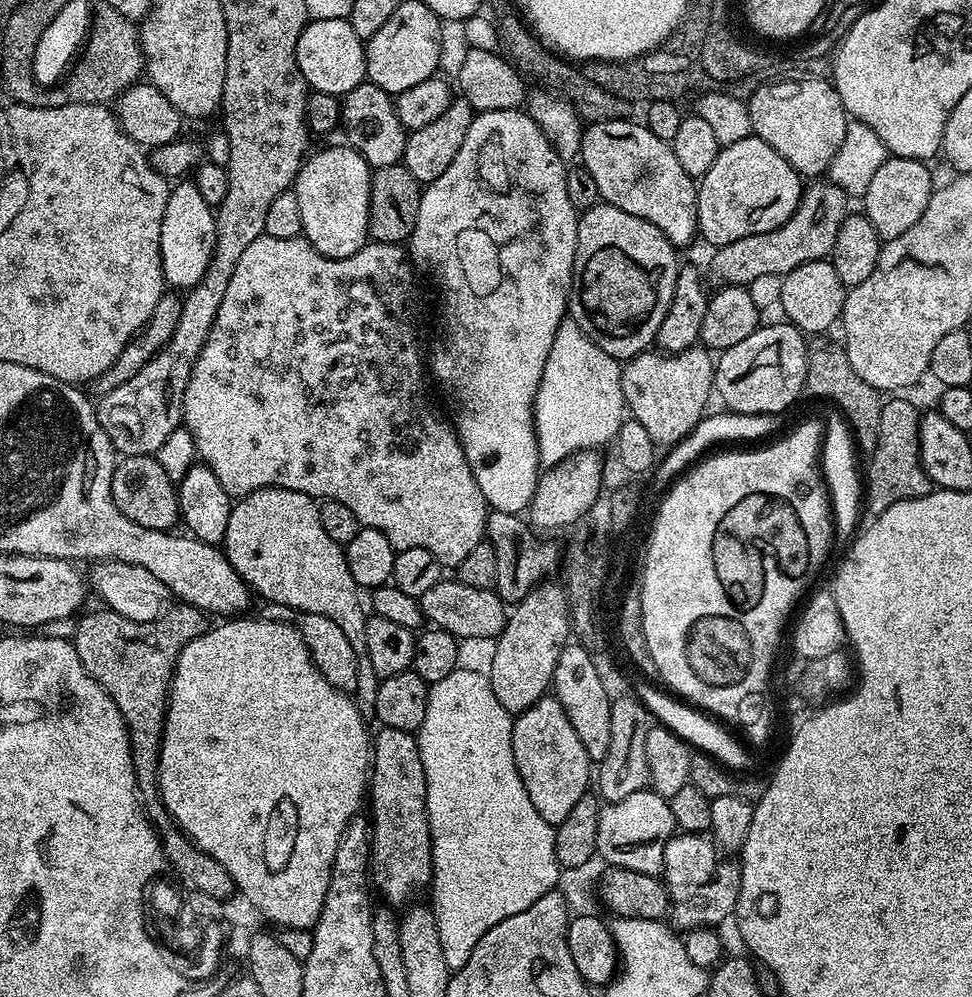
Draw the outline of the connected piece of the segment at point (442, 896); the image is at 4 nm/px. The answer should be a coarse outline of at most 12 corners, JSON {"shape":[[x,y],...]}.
{"shape":[[487,675],[431,685],[416,736],[449,970],[553,891]]}

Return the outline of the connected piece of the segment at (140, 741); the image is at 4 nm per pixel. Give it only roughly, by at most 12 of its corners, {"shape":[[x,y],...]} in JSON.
{"shape":[[199,608],[79,617],[82,666],[128,727],[139,795],[158,796],[160,738]]}

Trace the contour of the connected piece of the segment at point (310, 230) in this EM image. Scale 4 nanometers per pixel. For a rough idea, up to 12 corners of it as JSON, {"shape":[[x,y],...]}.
{"shape":[[341,142],[313,151],[294,191],[323,256],[369,243],[373,169]]}

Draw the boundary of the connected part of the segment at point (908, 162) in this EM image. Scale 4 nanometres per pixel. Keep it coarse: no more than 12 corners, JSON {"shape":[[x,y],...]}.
{"shape":[[889,155],[862,212],[887,242],[922,218],[934,191],[923,160]]}

